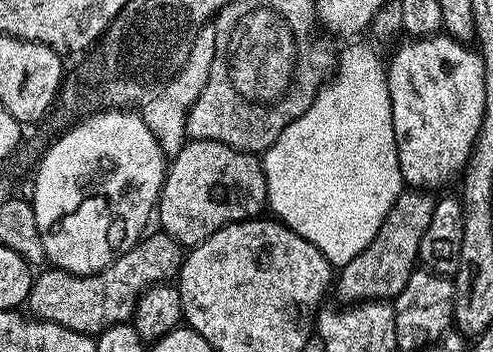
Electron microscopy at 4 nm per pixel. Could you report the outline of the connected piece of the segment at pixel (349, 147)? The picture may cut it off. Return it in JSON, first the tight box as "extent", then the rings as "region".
{"extent":[261,46,405,268],"region":[[[351,46],[344,54],[340,53],[329,81],[317,92],[313,104],[309,104],[307,111],[297,120],[293,120],[293,124],[289,124],[289,128],[285,128],[285,132],[281,132],[281,136],[277,136],[274,144],[268,150],[263,151],[261,161],[265,184],[267,185],[267,206],[269,210],[275,213],[272,215],[278,221],[288,226],[293,232],[297,232],[297,236],[309,240],[309,244],[313,244],[313,248],[317,248],[327,257],[327,261],[331,263],[332,267],[342,268],[345,264],[349,264],[349,260],[353,260],[353,256],[365,252],[365,248],[369,248],[373,236],[377,236],[377,228],[381,228],[385,216],[389,216],[389,208],[393,208],[397,196],[403,193],[405,189],[401,168],[397,160],[397,140],[391,123],[387,68],[384,59],[379,59],[378,52],[370,50],[367,46]]]}

